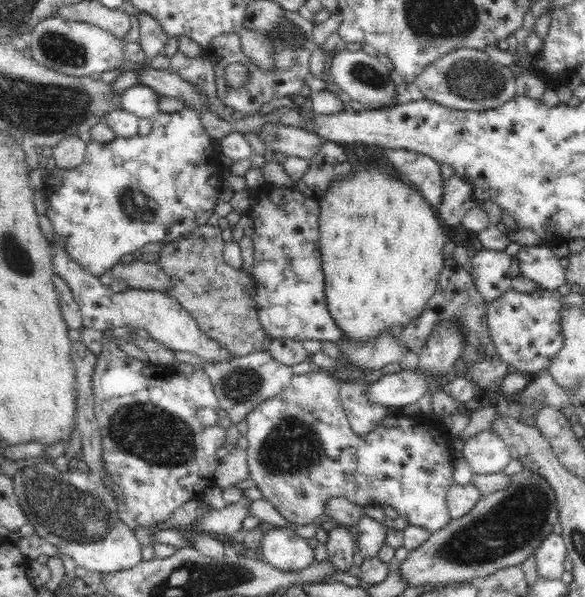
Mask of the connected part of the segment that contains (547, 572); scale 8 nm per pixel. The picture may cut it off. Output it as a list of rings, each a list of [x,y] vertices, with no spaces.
[[[550,532],[536,549],[536,573],[542,579],[558,579],[564,573],[567,558],[566,547],[561,535]]]

